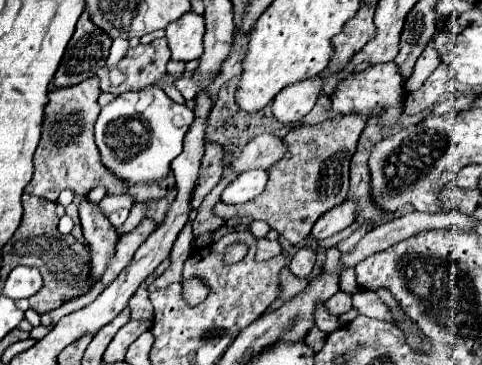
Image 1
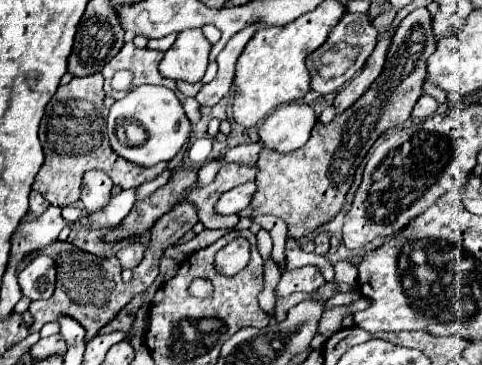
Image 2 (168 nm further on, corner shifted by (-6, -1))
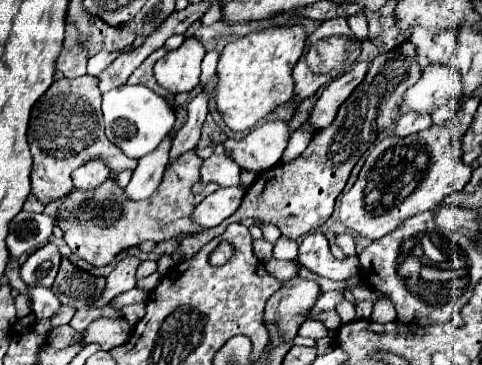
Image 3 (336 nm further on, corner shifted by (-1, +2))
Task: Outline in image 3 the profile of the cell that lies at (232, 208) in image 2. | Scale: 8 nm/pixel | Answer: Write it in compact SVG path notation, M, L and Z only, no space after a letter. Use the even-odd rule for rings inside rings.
M225 187L211 193L201 205L193 209L193 223L197 223L203 229L217 227L221 221L225 221L229 215L233 215L243 199L243 191L239 187Z

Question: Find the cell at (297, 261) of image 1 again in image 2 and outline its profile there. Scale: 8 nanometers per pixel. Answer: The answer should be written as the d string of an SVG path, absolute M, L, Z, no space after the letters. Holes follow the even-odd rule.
M302 266L296 270L286 270L276 286L278 296L288 296L296 290L300 292L314 292L318 290L326 280L322 278L320 270L316 266Z

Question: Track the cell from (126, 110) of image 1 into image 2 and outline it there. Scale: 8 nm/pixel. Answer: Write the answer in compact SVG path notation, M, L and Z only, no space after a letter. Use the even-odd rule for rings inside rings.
M164 86L134 88L122 100L116 100L110 106L110 114L108 114L110 146L118 156L126 158L132 164L150 168L150 166L156 166L158 162L168 162L180 152L180 148L190 140L190 136L192 136L192 122L188 120L176 94ZM128 124L140 126L140 130L144 134L144 138L140 138L140 142L136 142L136 144L130 142L130 138L126 134Z

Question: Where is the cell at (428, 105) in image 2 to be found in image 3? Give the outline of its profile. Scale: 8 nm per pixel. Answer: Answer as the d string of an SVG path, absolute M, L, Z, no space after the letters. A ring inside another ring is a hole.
M405 113L399 117L395 129L391 131L393 135L397 137L409 137L409 135L415 135L423 129L431 127L431 117L429 115L419 115L419 113Z

